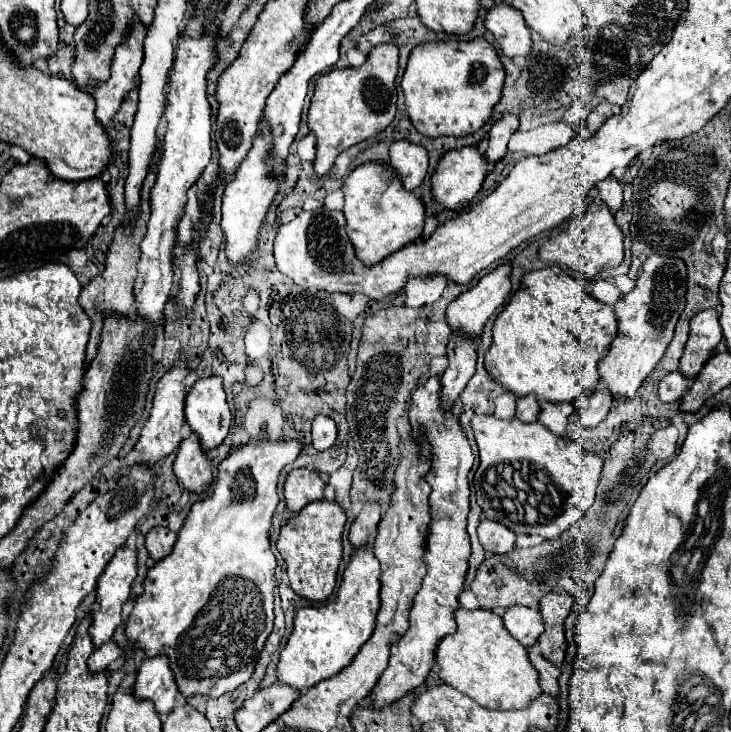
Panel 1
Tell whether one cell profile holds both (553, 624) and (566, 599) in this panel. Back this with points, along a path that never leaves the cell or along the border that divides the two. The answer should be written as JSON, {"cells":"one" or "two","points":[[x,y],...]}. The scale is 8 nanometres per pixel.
{"cells":"one","points":[[551,605]]}

